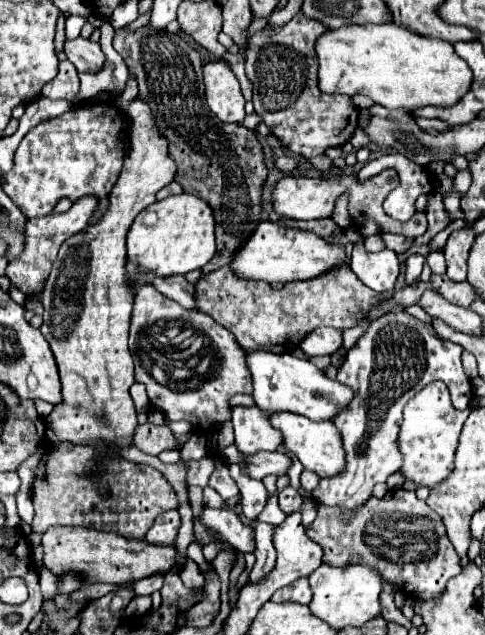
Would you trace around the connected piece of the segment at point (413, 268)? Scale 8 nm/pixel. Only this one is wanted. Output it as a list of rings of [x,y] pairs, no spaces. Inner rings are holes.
[[[409,255],[409,259],[405,261],[405,287],[409,287],[419,279],[423,263],[425,263],[423,255]]]

